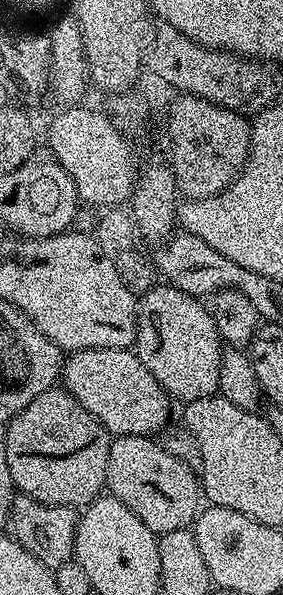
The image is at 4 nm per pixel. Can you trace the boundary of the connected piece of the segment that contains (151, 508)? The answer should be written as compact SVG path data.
M149 436L119 437L110 442L106 485L155 535L193 526L200 512L200 481L178 457L161 449Z

